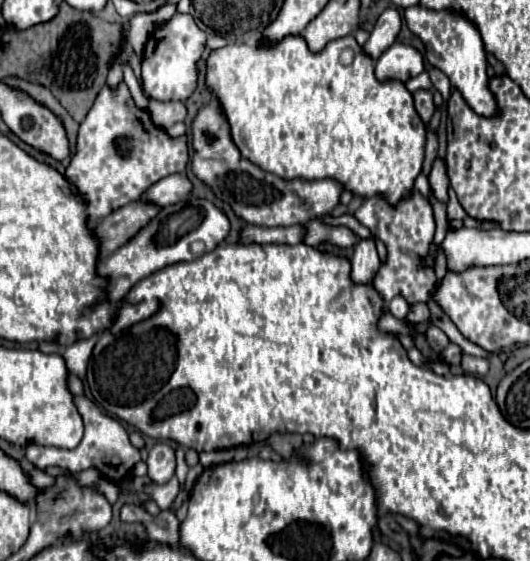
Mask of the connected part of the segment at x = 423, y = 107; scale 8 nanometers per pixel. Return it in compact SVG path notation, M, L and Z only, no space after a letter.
M424 89L416 91L416 93L414 93L414 107L416 107L418 115L422 117L422 121L424 121L424 123L428 123L428 121L430 121L430 117L432 117L432 113L434 113L432 93L430 93L430 91L424 91Z

